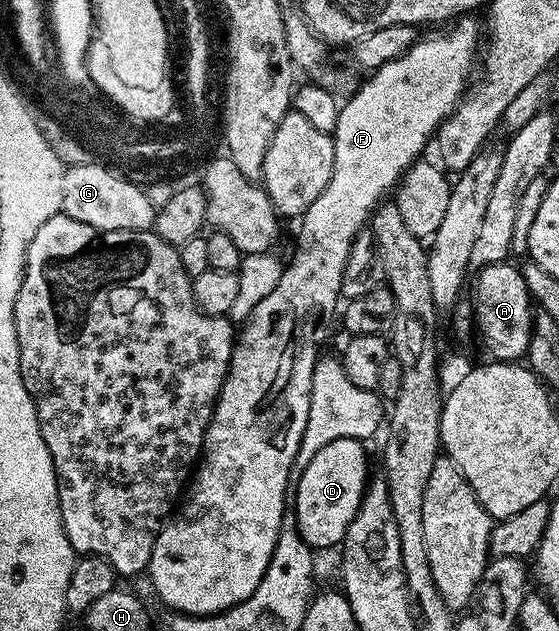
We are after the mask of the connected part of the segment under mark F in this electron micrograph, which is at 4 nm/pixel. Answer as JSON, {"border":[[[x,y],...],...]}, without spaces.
{"border":[[[471,17],[459,19],[455,25],[456,28],[444,38],[434,38],[432,40],[417,41],[412,49],[404,56],[401,61],[402,68],[399,66],[383,66],[375,69],[369,76],[367,84],[362,85],[358,92],[350,101],[341,105],[339,118],[336,121],[336,127],[332,133],[333,146],[335,148],[334,168],[328,186],[310,204],[310,208],[305,210],[302,215],[304,223],[300,226],[300,243],[296,246],[296,251],[292,254],[292,259],[287,259],[282,276],[274,288],[266,297],[259,299],[252,310],[252,315],[248,318],[248,323],[244,326],[244,331],[237,333],[234,338],[232,348],[232,359],[228,365],[228,375],[220,389],[220,398],[216,402],[216,410],[212,413],[212,419],[208,425],[208,430],[204,434],[204,449],[198,459],[198,465],[191,475],[190,481],[186,486],[186,493],[179,503],[178,509],[165,521],[160,535],[156,538],[154,552],[150,556],[147,577],[152,577],[152,586],[156,589],[156,594],[169,606],[170,611],[179,612],[181,615],[209,615],[218,614],[230,607],[246,600],[256,588],[259,581],[262,580],[263,573],[266,572],[267,565],[270,563],[271,554],[275,550],[275,542],[278,540],[279,525],[282,524],[285,499],[290,494],[290,479],[292,474],[292,461],[295,463],[298,458],[298,444],[302,440],[302,432],[306,432],[306,416],[310,416],[310,384],[314,376],[316,360],[321,353],[320,341],[324,338],[324,321],[336,310],[336,301],[340,298],[340,285],[345,285],[344,265],[348,259],[349,248],[352,246],[353,235],[348,234],[348,210],[353,210],[356,214],[367,215],[376,209],[382,201],[382,197],[388,190],[391,191],[398,183],[403,173],[414,163],[428,138],[439,129],[440,123],[451,114],[461,99],[465,91],[468,79],[466,80],[472,60],[474,50],[478,42],[478,28]]]}

